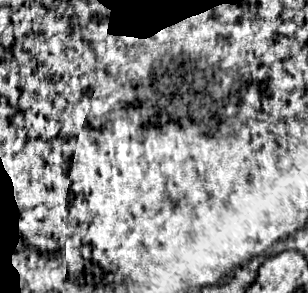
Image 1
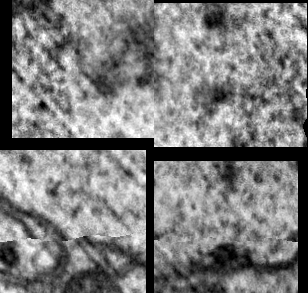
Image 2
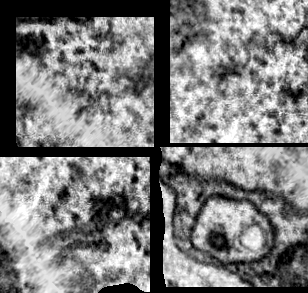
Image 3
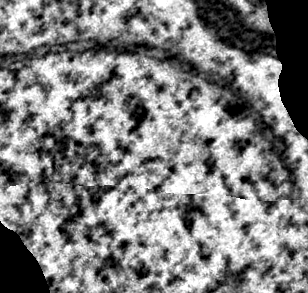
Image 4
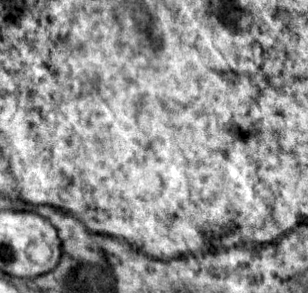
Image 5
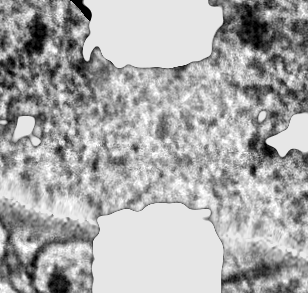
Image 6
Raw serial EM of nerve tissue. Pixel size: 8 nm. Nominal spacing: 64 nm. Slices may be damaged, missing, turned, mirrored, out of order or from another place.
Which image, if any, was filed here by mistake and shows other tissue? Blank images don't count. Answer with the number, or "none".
4

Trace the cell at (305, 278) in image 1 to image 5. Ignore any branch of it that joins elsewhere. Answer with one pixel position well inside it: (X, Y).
(5, 239)

